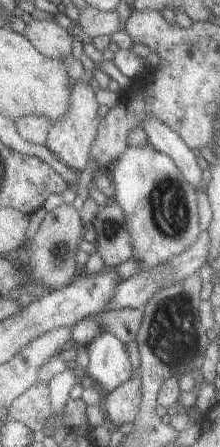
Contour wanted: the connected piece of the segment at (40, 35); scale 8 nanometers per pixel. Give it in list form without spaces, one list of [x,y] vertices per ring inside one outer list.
[[[33,19],[24,25],[21,34],[45,58],[62,60],[70,53],[72,38],[66,29],[55,23],[54,19],[47,21],[35,21]]]

